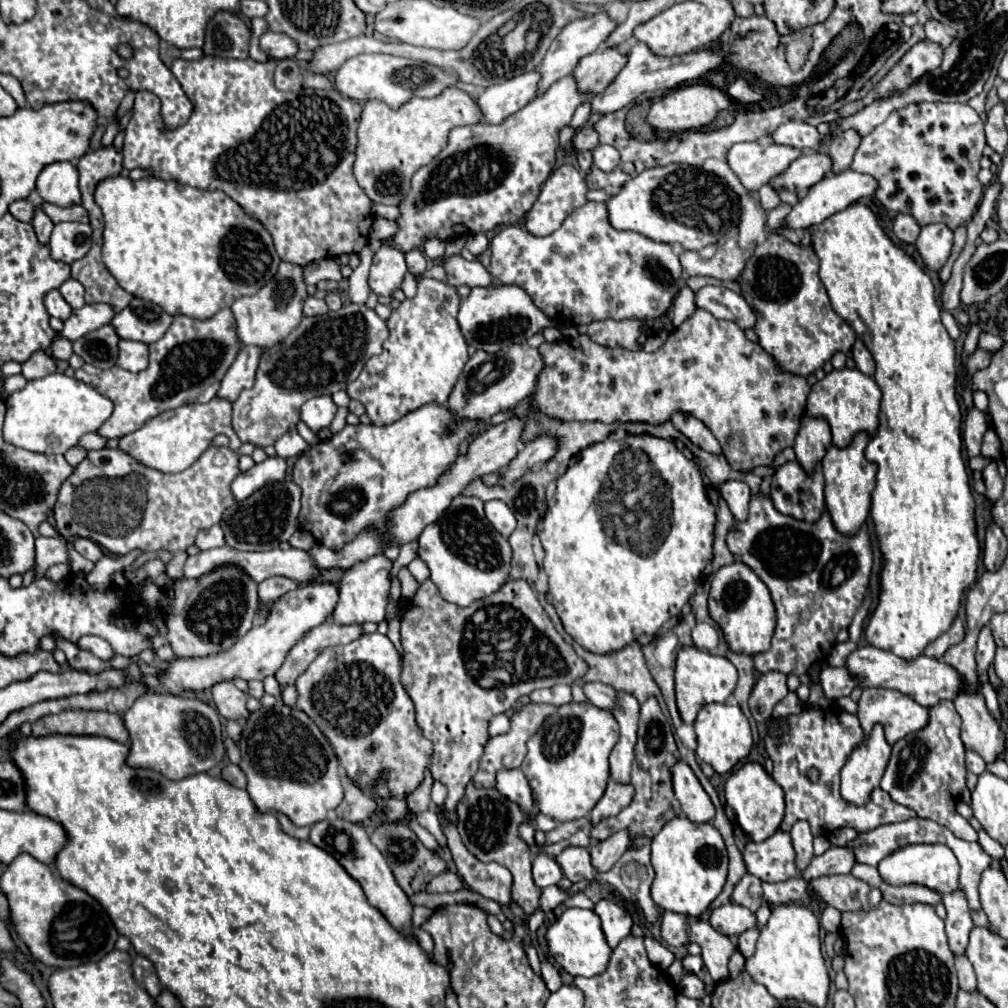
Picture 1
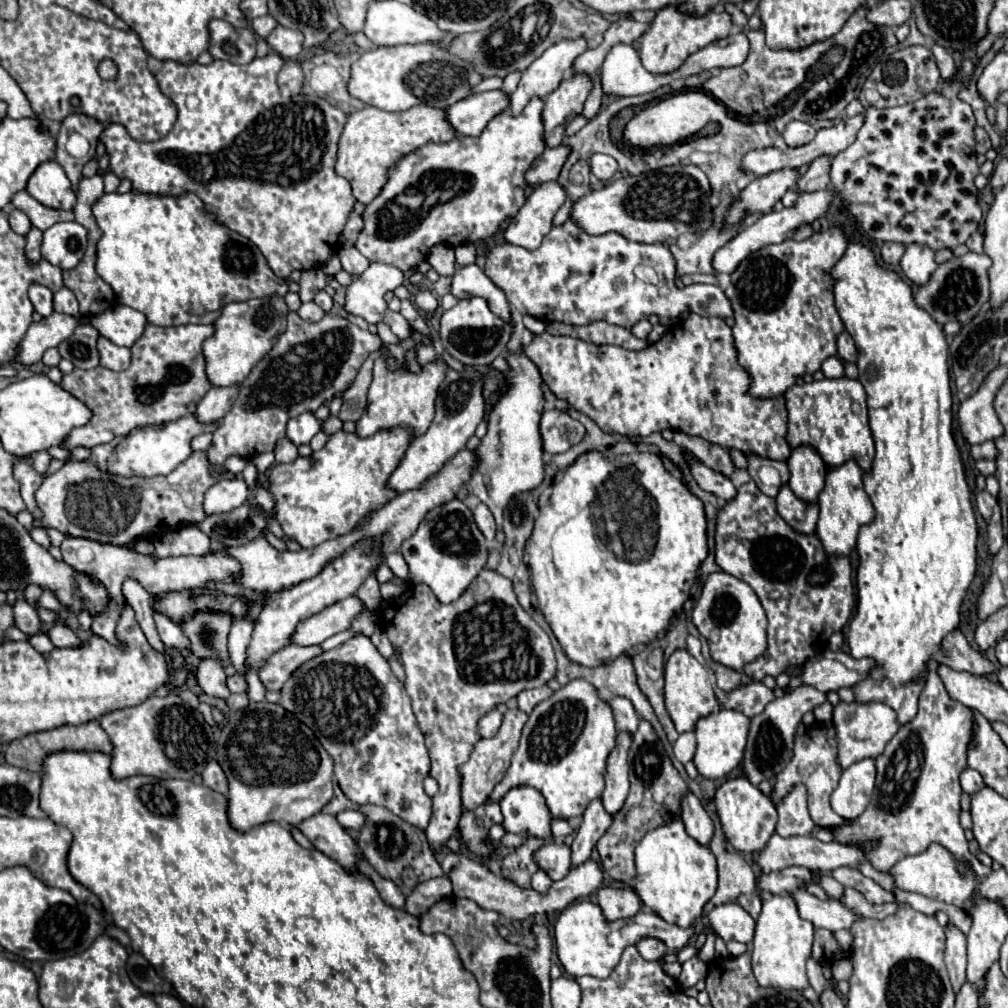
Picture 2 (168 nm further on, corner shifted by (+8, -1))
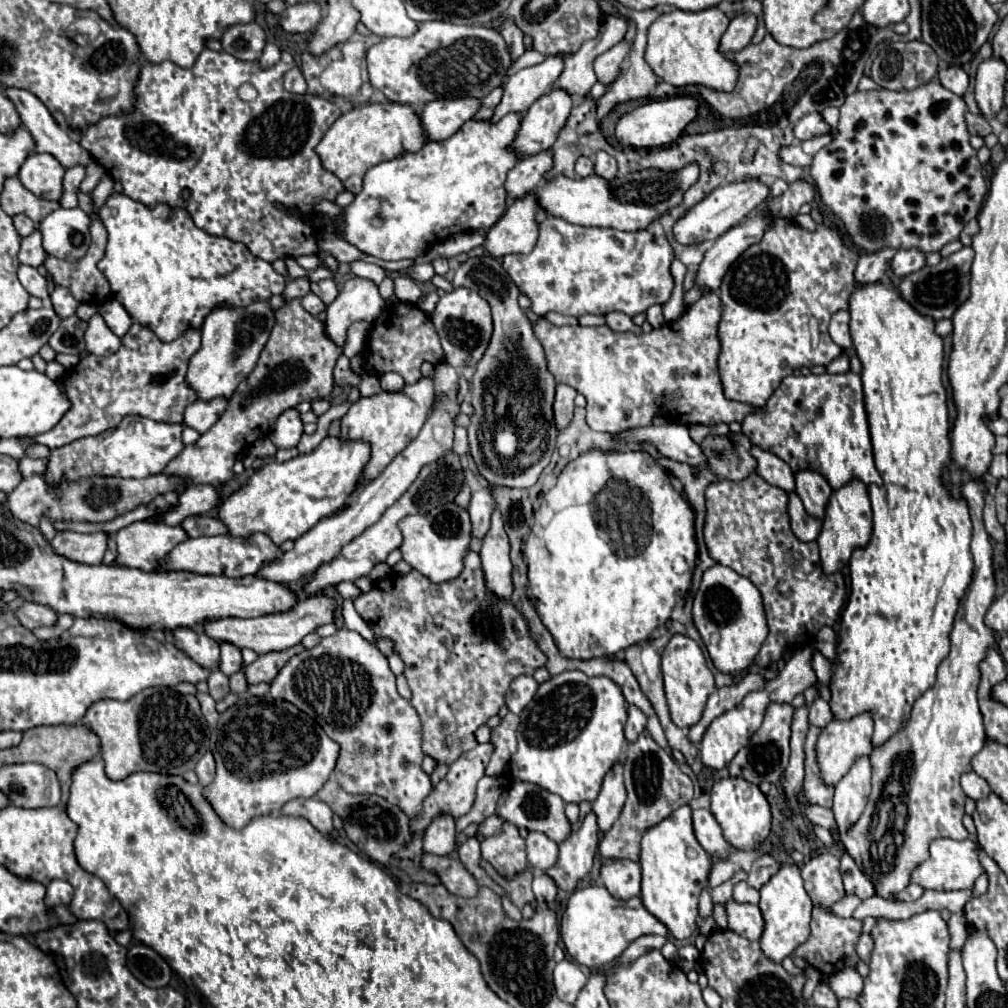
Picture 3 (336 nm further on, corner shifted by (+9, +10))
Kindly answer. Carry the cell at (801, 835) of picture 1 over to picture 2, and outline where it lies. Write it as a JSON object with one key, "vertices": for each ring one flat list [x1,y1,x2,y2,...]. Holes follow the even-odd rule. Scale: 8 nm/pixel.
{"vertices":[[798,784,778,806,776,832,780,836,806,836,814,828,814,822,806,808,806,786]]}

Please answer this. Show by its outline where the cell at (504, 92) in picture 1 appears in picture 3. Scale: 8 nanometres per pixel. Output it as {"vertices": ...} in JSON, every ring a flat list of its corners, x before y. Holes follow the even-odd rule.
{"vertices":[[437,99,423,107,419,113,423,135,427,141,443,141,451,137,463,123,473,119,479,109,479,99]]}

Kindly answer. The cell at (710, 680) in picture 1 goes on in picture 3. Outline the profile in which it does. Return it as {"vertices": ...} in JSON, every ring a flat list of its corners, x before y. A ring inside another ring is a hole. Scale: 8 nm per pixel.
{"vertices":[[687,635,671,637,669,645,663,651,663,679,665,679,665,693,667,693,667,703,669,703,673,723,681,729,695,725,701,719,707,697,715,693,717,687,701,647,691,637]]}

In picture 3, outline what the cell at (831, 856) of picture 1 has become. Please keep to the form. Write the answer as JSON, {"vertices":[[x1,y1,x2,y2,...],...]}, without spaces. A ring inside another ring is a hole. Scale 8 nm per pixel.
{"vertices":[[763,855,753,863,753,867,749,871,749,877,747,877,747,883,753,889,759,889,769,881,771,875,777,873,777,869,779,869,779,863,771,855]]}

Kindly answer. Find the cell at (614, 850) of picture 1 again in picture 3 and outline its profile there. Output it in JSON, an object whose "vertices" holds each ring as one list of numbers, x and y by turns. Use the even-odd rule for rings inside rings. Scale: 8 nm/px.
{"vertices":[[423,853,421,867,425,871,429,871,429,873,435,873,451,895,475,897,475,893,477,893,477,881,463,867,463,863,457,857,437,857,437,855]]}

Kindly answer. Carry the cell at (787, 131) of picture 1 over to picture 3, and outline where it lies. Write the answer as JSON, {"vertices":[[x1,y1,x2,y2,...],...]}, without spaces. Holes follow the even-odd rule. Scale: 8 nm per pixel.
{"vertices":[[809,113,795,125,795,139,797,141,807,141,807,139,825,135,829,131,831,131,831,127,823,121,821,113]]}

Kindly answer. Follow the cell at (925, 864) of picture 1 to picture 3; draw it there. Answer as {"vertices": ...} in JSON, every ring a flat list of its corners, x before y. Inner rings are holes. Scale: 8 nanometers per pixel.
{"vertices":[[935,839,931,843,931,857,915,869,911,875,911,881,917,885,923,885,925,889,935,891,959,891,959,889,971,889,975,879,985,873,977,859,977,845,973,839,953,841,953,839]]}

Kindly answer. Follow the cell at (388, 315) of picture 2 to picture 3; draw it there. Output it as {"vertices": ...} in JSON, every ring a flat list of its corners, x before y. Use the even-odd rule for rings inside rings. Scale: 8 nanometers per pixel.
{"vertices":[[439,363,439,365,435,365,433,383,435,383,435,393,443,395,443,401,431,413,431,417,423,425,421,433,393,459,393,463,375,481,371,481,367,487,361,489,361,495,357,491,353,505,349,509,345,509,339,515,321,519,313,529,309,529,305,535,301,535,295,541,291,551,281,553,281,557,277,557,273,561,265,561,263,567,257,571,257,577,277,581,277,583,293,583,301,577,313,575,321,565,331,563,347,543,351,543,357,535,361,535,367,527,371,527,383,515,383,511,387,507,391,507,409,489,409,485,415,481,415,477,419,475,423,465,437,461,439,457,443,457,443,453,447,453,447,449,451,449,453,429,455,429,453,417,459,413,459,405,455,401,457,399,457,371,447,363]]}

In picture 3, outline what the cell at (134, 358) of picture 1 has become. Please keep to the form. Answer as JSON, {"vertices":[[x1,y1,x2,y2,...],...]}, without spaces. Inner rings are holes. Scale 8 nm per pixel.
{"vertices":[[95,313,87,325,89,327,85,331,85,345,89,353,103,355,103,353,115,353,115,349,119,349,121,339,107,327,107,323,99,313]]}

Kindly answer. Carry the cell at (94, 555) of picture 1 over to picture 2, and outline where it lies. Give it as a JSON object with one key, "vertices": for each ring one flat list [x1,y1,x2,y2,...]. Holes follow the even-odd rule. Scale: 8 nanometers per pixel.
{"vertices":[[66,536,62,546,62,558,66,564,76,568,78,572,86,572,92,578,98,578,108,592,108,604,100,614,94,616,92,630,94,634,102,636,106,642,126,648,124,642,116,638,116,622,122,614,122,584,126,578,132,578,140,582,150,594,168,594,168,592,184,592,184,590,200,590,208,582,236,582,236,576,242,572,242,566,236,558,232,558,226,550,212,550,202,556,178,556,178,558,152,558,142,556,126,546,114,546,114,544,100,544,88,538,74,538]]}

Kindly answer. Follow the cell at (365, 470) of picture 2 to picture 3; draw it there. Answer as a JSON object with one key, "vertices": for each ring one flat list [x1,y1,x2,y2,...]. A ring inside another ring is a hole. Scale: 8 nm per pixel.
{"vertices":[[325,437,309,455,297,455,285,463,271,461,257,469,243,487,221,501,219,519,227,525,231,537,249,537,261,531,275,545,281,545,287,539,295,541,319,519,333,515,347,503,359,485,369,455,367,443]]}

